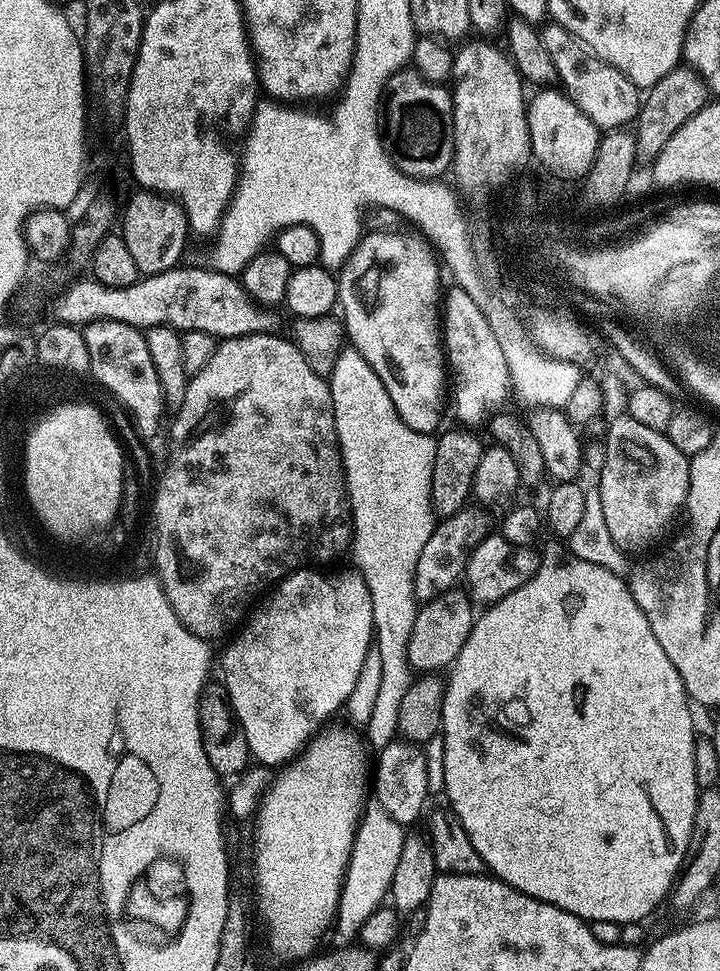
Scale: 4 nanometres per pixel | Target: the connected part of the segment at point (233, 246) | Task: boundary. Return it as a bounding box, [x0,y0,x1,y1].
[210,68,407,273]

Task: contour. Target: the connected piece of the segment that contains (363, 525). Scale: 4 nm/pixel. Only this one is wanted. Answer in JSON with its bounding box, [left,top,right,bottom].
[330,350,438,750]

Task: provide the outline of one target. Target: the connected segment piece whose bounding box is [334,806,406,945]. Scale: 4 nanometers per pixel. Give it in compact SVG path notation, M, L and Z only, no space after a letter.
M379 806L365 807L360 817L360 825L356 828L348 870L344 874L344 885L340 888L340 905L336 908L334 921L337 945L351 945L359 937L366 918L370 918L370 914L374 914L374 910L378 910L385 903L394 870L398 867L398 858L402 855L405 835L405 825L394 822L394 818L386 814L386 810Z

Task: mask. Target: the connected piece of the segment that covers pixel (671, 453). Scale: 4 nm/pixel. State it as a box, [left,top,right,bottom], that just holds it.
[598,412,689,552]

